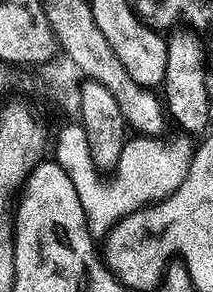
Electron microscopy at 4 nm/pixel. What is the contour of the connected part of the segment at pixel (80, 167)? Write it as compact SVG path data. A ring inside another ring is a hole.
M73 122L62 130L59 163L75 185L88 230L95 238L104 237L127 214L164 200L183 184L196 152L196 141L190 133L182 130L175 132L171 138L165 138L145 134L130 137L113 170L115 179L101 180L102 175L94 166L81 124Z

